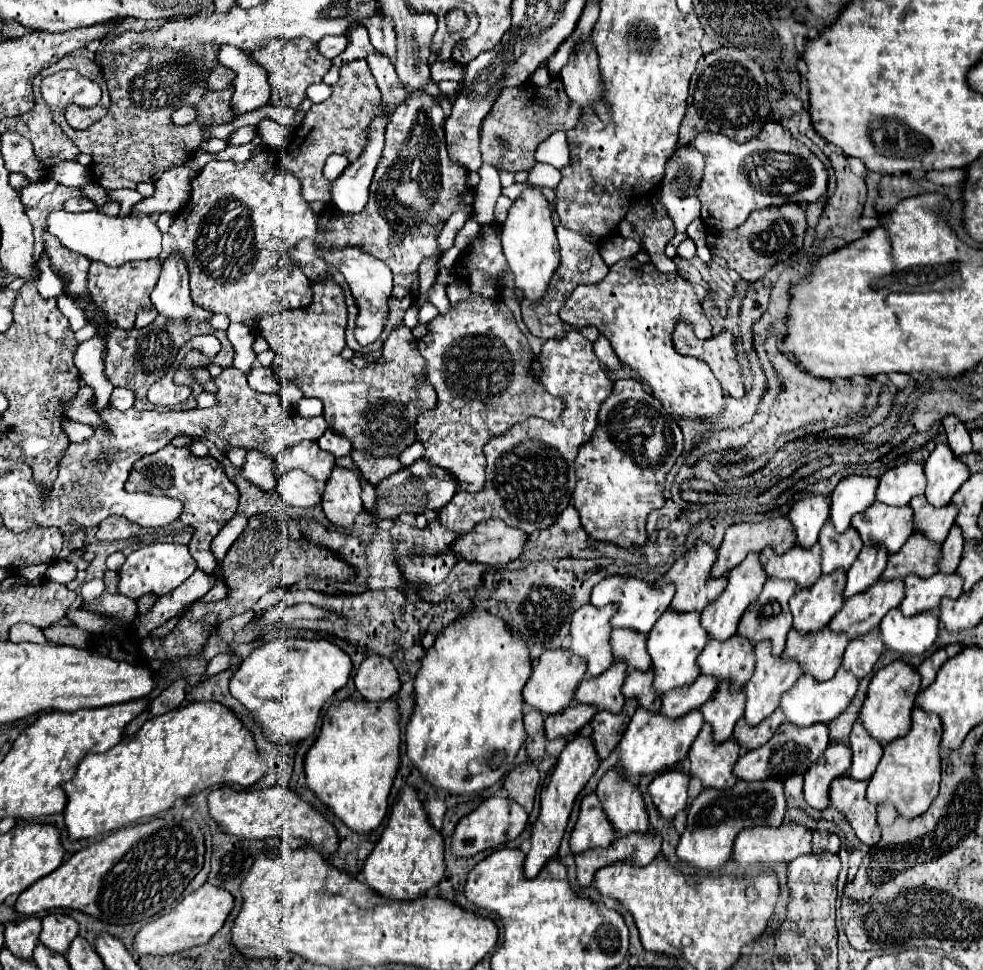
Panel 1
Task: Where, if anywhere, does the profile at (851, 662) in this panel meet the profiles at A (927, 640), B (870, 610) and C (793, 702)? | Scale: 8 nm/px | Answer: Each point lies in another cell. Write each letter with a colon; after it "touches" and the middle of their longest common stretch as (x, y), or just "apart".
A: touches (880, 638)
B: touches (863, 635)
C: touches (850, 673)

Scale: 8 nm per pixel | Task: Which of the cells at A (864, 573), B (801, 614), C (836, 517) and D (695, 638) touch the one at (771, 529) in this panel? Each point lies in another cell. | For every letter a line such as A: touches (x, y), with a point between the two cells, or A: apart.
A: apart
B: apart
C: apart
D: apart

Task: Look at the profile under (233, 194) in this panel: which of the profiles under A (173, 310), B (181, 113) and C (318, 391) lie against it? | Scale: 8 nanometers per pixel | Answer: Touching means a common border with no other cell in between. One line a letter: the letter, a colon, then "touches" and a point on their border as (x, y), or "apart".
A: touches (189, 283)
B: apart
C: touches (289, 309)

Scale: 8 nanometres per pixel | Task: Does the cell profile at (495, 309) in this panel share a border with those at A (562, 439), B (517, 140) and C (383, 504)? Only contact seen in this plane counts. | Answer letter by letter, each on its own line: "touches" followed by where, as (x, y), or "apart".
A: touches (518, 422)
B: apart
C: touches (444, 469)

